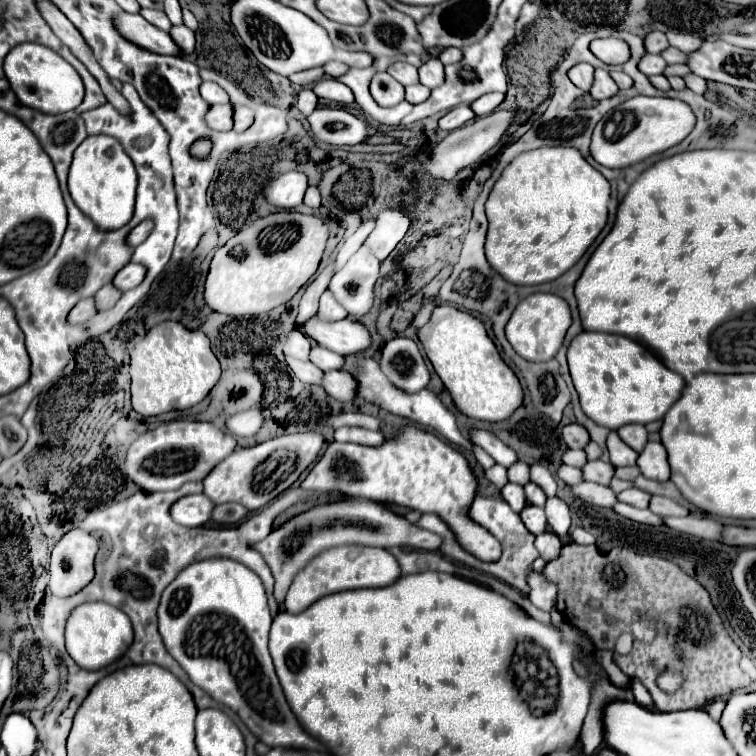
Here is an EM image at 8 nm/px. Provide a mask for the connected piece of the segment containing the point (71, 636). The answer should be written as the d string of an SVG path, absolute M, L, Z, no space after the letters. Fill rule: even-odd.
M85 602L71 610L65 624L65 648L69 656L85 670L99 670L125 654L133 642L133 628L129 616L105 602Z

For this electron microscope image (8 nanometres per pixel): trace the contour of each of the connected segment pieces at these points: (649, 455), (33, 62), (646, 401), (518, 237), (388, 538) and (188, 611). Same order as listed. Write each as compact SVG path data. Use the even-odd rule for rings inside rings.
M647 442L643 452L637 458L637 466L645 478L665 482L669 480L669 464L667 464L667 452L661 442Z
M37 42L17 44L7 54L3 70L5 70L5 78L9 80L19 104L41 110L45 114L63 114L63 112L75 110L83 102L81 76L55 50L43 44L37 44Z
M601 332L577 334L569 346L569 366L571 366L573 386L579 394L583 412L593 422L597 422L599 426L605 426L609 430L617 430L617 428L621 428L625 424L633 424L633 422L649 424L653 420L661 420L685 388L683 376L665 368L665 364L661 364L649 348L645 348L643 344L639 344L627 336L619 336L619 334L601 334Z
M545 146L517 156L493 186L485 214L489 220L485 236L485 258L507 282L519 286L543 284L565 274L593 244L607 222L609 182L575 148Z
M349 498L345 502L315 506L287 524L283 524L279 530L273 530L261 544L261 554L265 556L267 564L273 570L275 576L275 600L277 604L283 604L287 588L293 580L293 576L317 554L321 554L327 548L341 546L341 544L361 544L361 546L379 546L379 548L391 548L391 546L413 546L419 550L433 550L437 552L443 544L441 536L413 528L405 518L389 512L379 502L373 500L361 500L361 498Z
M205 558L189 564L183 568L177 578L163 590L159 610L159 634L165 642L167 652L181 664L181 668L189 674L189 678L203 688L211 698L217 702L229 706L239 714L239 718L245 722L245 726L267 746L283 746L283 748L303 748L303 750L319 750L329 752L325 744L309 736L295 714L291 712L283 688L277 680L267 638L269 638L269 626L271 616L267 608L267 596L265 588L261 584L261 578L245 568L241 562L235 562L231 558Z

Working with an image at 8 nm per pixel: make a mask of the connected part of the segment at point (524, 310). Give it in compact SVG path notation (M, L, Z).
M531 294L519 302L511 320L505 326L505 332L507 340L521 358L529 362L547 362L561 348L569 326L571 326L571 312L563 298L555 294Z

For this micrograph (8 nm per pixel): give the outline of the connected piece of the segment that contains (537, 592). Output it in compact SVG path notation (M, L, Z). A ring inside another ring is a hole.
M537 558L533 564L531 564L531 570L527 574L527 584L529 584L529 600L545 610L545 612L551 612L555 608L555 598L557 598L557 586L545 578L543 574L543 568L545 568L545 560L543 558Z

